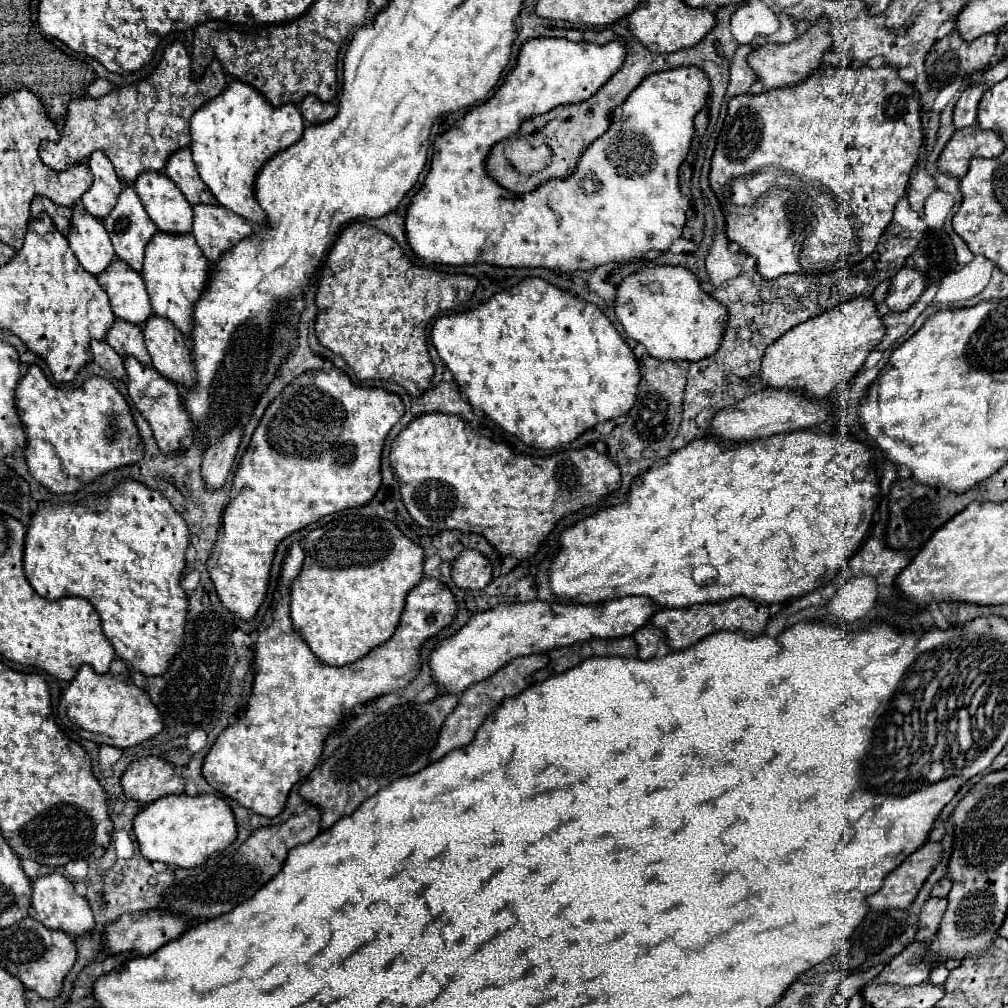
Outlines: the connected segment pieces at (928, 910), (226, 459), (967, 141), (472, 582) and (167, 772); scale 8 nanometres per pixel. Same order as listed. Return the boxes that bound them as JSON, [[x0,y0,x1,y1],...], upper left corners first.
[[915,898,947,940],[203,426,241,486],[939,126,1005,176],[451,550,493,590],[121,756,185,804]]

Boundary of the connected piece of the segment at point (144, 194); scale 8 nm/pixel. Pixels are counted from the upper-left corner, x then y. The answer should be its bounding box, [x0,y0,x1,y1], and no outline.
[135,172,193,232]

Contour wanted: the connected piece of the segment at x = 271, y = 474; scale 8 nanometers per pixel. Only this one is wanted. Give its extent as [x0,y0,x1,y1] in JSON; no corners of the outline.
[207,368,405,620]

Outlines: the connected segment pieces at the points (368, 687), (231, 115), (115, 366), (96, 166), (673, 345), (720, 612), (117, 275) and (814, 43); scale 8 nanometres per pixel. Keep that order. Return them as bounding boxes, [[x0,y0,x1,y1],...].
[[203,578,457,818],[191,80,305,224],[91,340,125,378],[81,152,123,220],[615,266,729,362],[651,596,771,650],[97,260,151,326],[749,16,833,90]]

